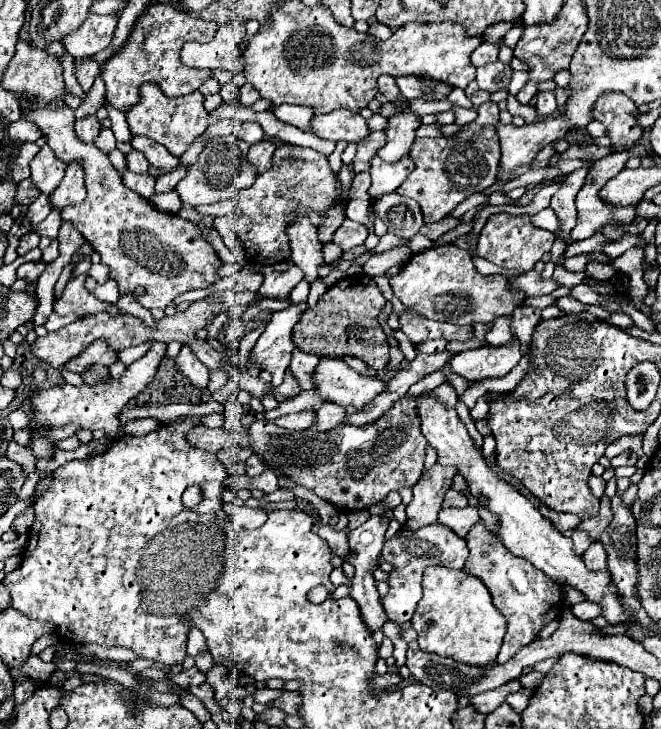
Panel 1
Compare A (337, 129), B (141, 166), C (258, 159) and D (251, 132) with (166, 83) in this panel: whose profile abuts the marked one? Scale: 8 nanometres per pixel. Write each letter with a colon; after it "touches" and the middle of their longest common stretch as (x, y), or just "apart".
A: apart
B: apart
C: apart
D: apart

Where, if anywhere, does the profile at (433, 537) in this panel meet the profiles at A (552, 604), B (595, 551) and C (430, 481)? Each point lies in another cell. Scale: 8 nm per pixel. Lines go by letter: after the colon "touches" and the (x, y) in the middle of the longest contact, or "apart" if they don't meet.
A: touches (468, 553)
B: apart
C: touches (420, 526)

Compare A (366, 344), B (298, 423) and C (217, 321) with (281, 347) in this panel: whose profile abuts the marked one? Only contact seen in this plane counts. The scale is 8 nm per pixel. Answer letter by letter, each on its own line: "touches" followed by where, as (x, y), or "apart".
A: touches (294, 326)
B: apart
C: apart

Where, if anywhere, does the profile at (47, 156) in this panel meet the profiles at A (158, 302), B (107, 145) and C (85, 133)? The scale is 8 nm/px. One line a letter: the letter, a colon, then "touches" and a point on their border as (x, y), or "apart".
A: touches (55, 154)
B: apart
C: apart

